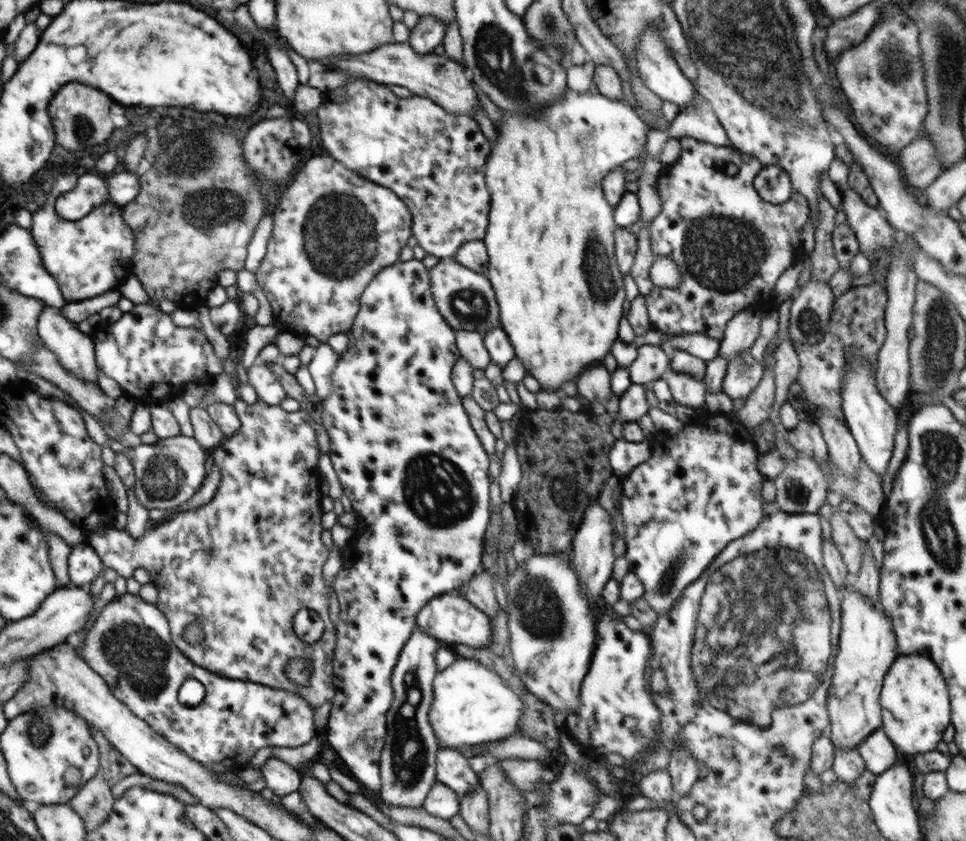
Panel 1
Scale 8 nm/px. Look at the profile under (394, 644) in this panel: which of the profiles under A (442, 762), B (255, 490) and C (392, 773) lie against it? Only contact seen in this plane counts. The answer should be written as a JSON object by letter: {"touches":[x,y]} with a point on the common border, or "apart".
{"A":"apart","B":{"touches":[332,678]},"C":{"touches":[389,708]}}

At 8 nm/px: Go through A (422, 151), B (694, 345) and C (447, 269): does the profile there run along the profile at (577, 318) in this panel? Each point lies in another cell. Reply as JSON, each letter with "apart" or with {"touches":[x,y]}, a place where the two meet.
{"A":{"touches":[489,193]},"B":"apart","C":{"touches":[495,299]}}

